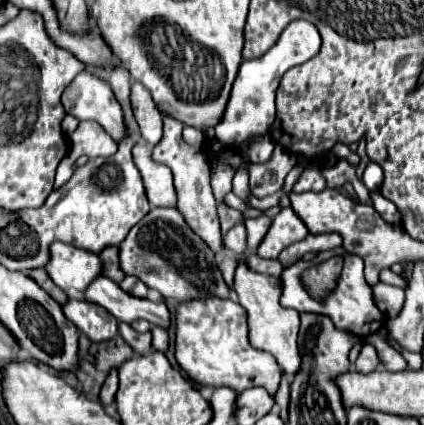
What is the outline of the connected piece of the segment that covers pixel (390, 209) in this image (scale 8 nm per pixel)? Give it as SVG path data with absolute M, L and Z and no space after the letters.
M370 195L370 197L372 197L372 205L374 205L374 209L376 209L386 221L390 221L390 219L398 219L398 209L396 209L396 205L394 205L392 201L384 199L382 195Z

